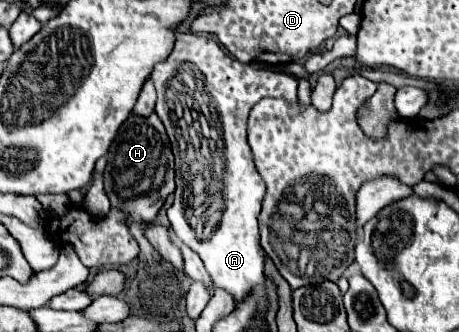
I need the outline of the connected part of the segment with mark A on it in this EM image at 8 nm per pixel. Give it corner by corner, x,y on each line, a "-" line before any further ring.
175,32
175,46
173,46
171,54
163,62
155,64
155,68
151,72
151,80
155,82
155,88
157,88
155,112
159,114
161,122
167,128
175,156
179,156
179,146
175,140
175,128
169,118
171,110
165,100
165,90
167,90
167,82
177,76
177,72
179,72
177,68
185,62
185,58
189,58
189,62
203,74
205,92
211,96
215,110
217,110
217,116
219,116
219,122
221,122
223,142
225,142
225,146
223,146
223,154
225,154
223,204
225,206
223,206
219,224
213,226
213,232
199,232
199,226
191,226
189,222
185,222
183,204
181,204
179,196
173,198
173,204
167,210
167,216
169,216
169,222
171,222
177,238
199,254
199,258
203,260
215,286
223,288
225,292
231,292
235,306
239,306
255,290
255,286
265,284
263,250
259,246
259,228
257,228
257,216
261,212
265,184
255,168
251,148
247,144
249,112
263,98
285,98
285,100
289,100
289,104
295,104
297,102
297,80
287,74
281,74
281,72
259,70
259,68
253,68
251,64
237,62
209,36

